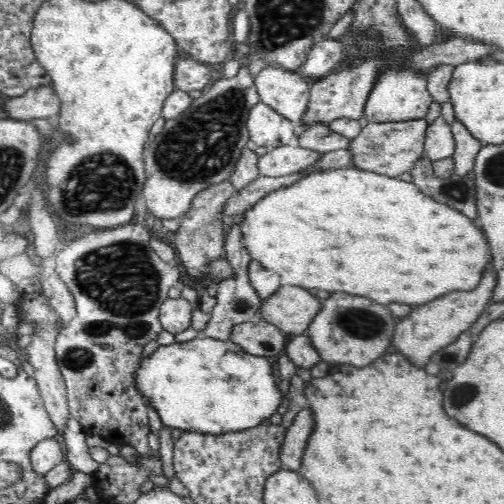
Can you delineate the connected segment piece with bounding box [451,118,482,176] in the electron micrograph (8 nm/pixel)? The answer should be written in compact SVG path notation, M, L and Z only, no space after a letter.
M457 118L451 125L451 132L454 137L454 172L460 176L468 175L468 172L474 168L474 158L478 156L479 147L482 143L470 132L464 124L460 124Z

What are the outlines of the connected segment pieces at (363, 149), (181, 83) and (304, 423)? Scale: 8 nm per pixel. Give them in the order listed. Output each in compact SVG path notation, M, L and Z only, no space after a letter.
M424 118L408 122L369 122L360 135L349 142L352 166L394 178L402 176L404 172L410 172L414 162L423 156L424 138L428 126Z
M184 56L179 57L173 76L175 88L187 93L192 90L203 91L210 84L210 69L211 66L202 61Z
M310 410L298 412L286 434L283 435L280 446L279 460L283 469L299 472L302 467L302 454L306 450L310 430L314 430L314 418Z

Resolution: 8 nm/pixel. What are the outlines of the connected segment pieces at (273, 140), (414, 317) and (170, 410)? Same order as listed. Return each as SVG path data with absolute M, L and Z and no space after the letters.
M259 101L247 112L247 139L253 146L278 148L295 143L297 127L266 103Z
M490 264L486 266L486 270L482 270L482 278L478 280L478 286L474 286L474 290L452 290L452 294L440 296L428 304L413 306L414 310L400 324L396 324L391 349L398 348L400 354L406 354L406 358L414 362L414 366L426 368L430 358L433 358L432 354L438 354L442 348L452 345L478 320L485 306L492 301L496 283L497 274Z
M200 338L186 344L160 346L150 358L144 356L135 373L136 387L142 392L152 408L158 410L166 426L174 426L188 432L204 434L226 434L238 430L248 430L270 420L287 399L278 389L279 381L274 377L272 362L266 357L253 356L230 340Z

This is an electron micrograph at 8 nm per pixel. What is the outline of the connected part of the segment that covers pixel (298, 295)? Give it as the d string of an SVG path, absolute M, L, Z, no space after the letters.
M282 284L261 302L259 316L286 336L304 335L320 309L313 291Z

